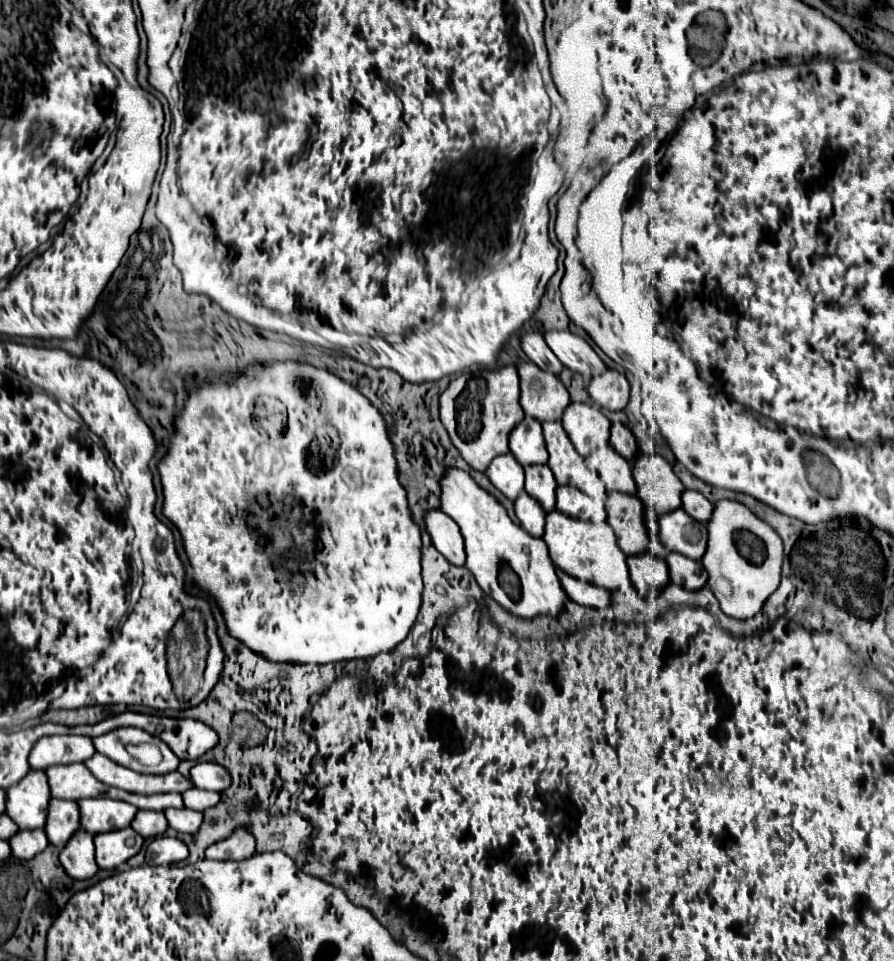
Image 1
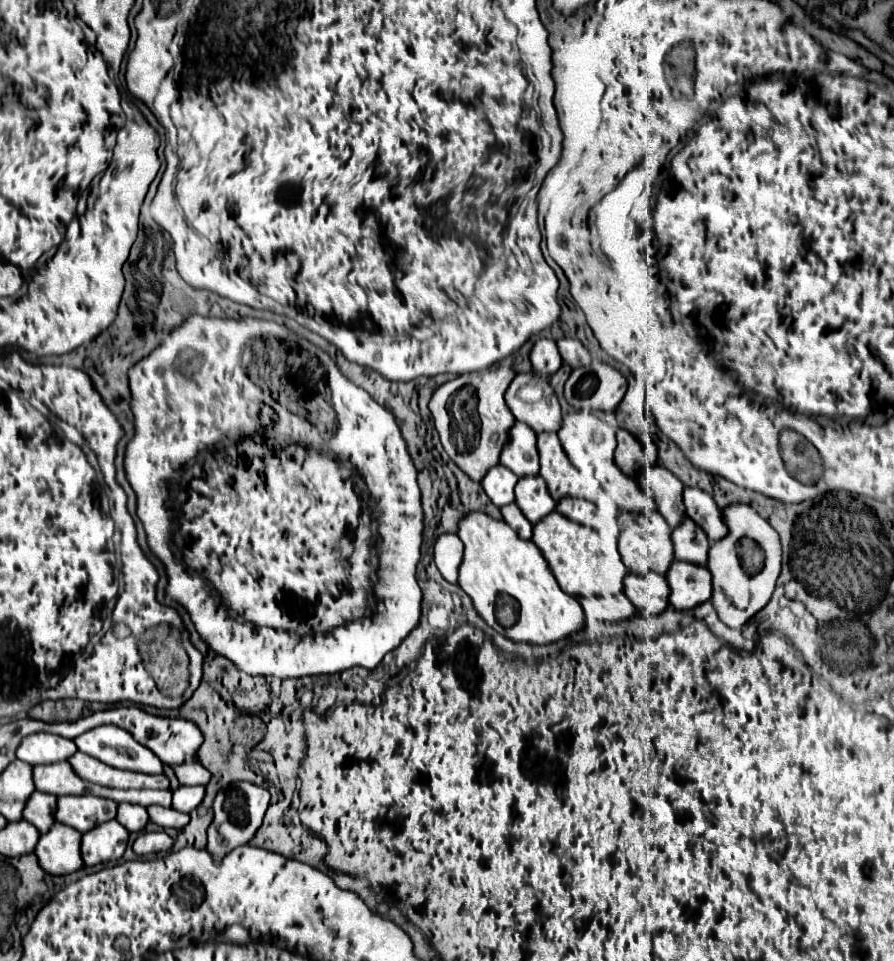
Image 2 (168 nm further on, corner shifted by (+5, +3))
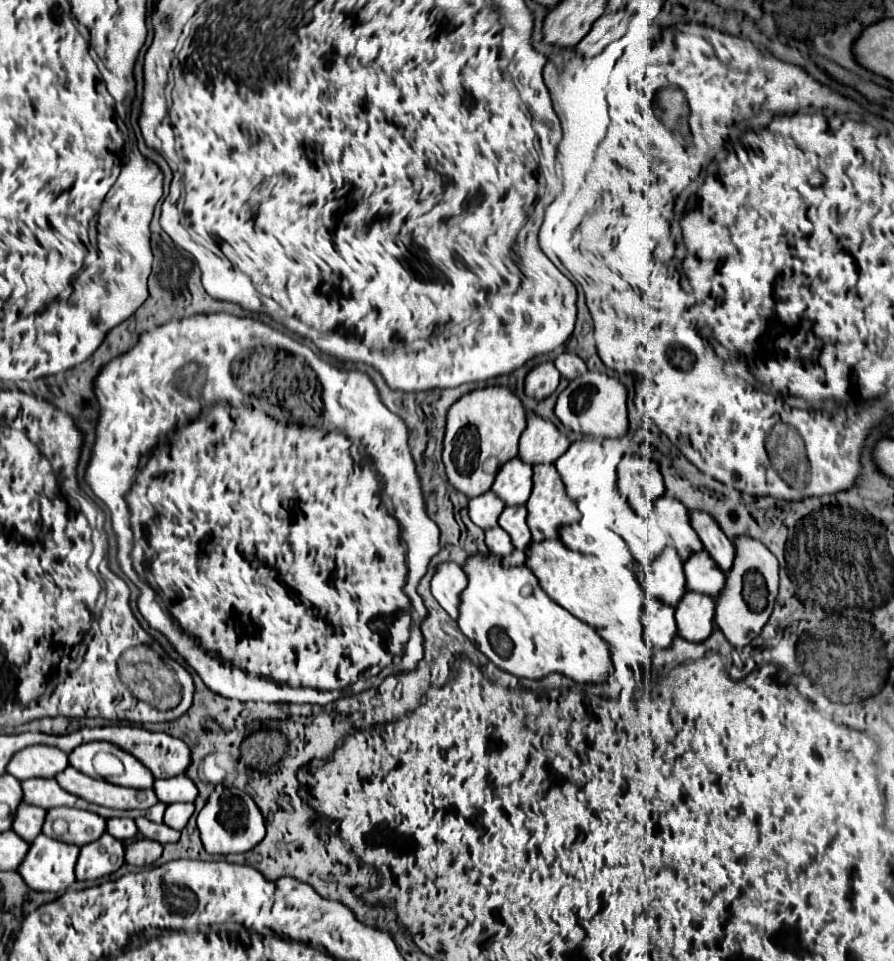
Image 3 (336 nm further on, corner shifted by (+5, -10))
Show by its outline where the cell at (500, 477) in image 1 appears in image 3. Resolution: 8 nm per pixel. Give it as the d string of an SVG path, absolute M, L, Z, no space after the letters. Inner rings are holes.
M484 493L480 497L470 499L468 517L470 517L470 521L474 521L474 525L478 525L480 529L486 531L486 529L496 527L502 509L504 509L504 505L502 505L502 501L498 501L498 497L494 497L494 493Z

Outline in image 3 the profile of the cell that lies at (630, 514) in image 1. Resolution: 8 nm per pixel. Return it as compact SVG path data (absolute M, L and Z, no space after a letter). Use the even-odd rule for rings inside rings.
M672 545L666 547L664 553L650 565L650 571L642 571L638 579L644 591L674 609L688 591L682 561L678 561L678 555L674 553Z

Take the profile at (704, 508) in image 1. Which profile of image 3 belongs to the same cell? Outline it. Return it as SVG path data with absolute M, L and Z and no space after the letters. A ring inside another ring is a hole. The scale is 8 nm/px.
M692 511L690 521L692 521L692 527L698 533L700 541L704 543L706 551L710 553L710 557L716 561L716 565L724 573L728 573L732 567L732 561L734 561L734 545L728 541L728 537L722 533L722 529L718 529L718 523L714 523L712 517L702 511Z

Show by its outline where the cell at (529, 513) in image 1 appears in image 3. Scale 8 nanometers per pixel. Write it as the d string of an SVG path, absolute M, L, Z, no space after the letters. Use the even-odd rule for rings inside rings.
M494 527L490 531L486 531L486 539L484 539L488 553L502 557L502 555L510 555L514 551L514 547L510 545L510 537L506 537L506 533L502 533L502 529Z

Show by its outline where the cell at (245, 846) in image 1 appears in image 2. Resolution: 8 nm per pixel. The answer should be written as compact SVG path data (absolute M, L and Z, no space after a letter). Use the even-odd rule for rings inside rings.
M236 782L230 788L220 790L216 794L216 800L214 800L214 822L210 824L208 844L206 844L206 850L210 852L210 856L216 862L220 862L234 848L244 846L244 844L248 844L254 838L256 830L262 824L264 812L268 808L268 802L270 802L268 790L262 788L262 786L250 784L250 782Z

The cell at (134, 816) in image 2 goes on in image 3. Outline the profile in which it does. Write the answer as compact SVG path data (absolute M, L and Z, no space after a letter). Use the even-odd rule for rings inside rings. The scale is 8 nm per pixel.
M106 819L106 833L116 837L118 841L126 841L136 837L138 829L134 819Z

